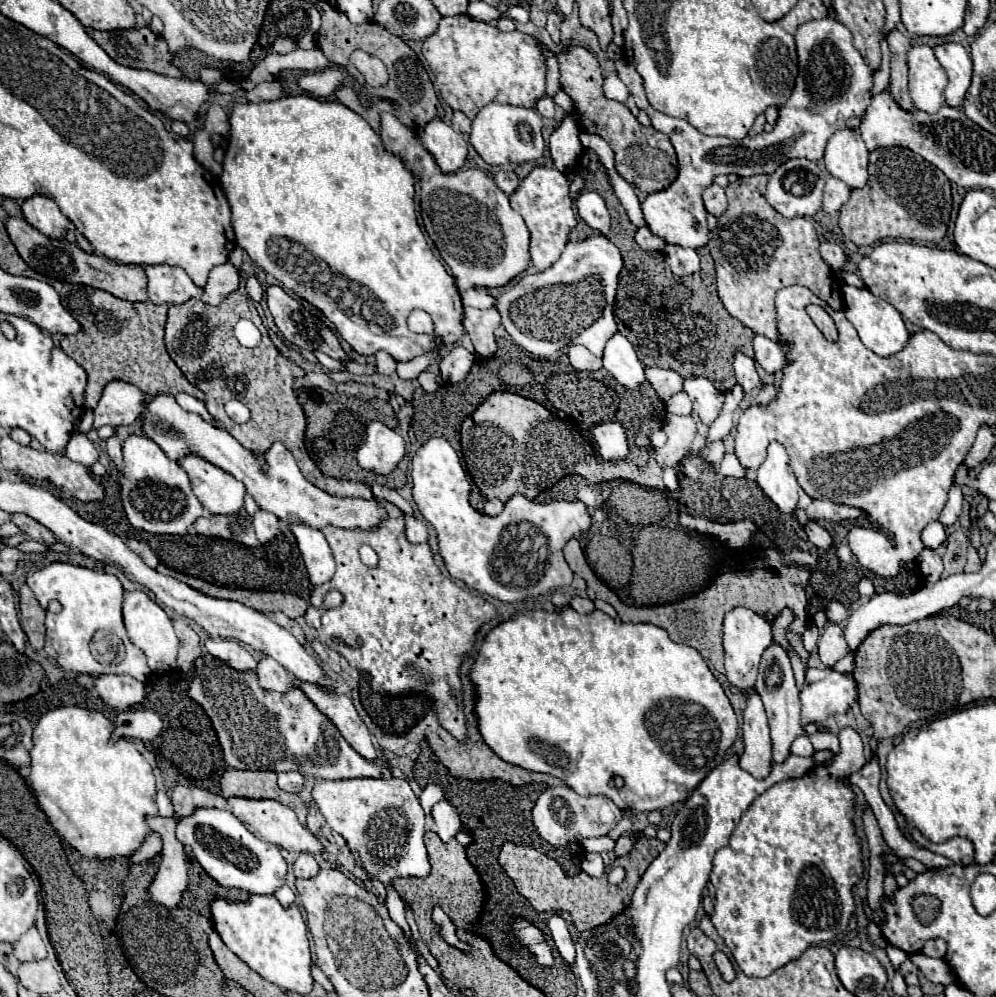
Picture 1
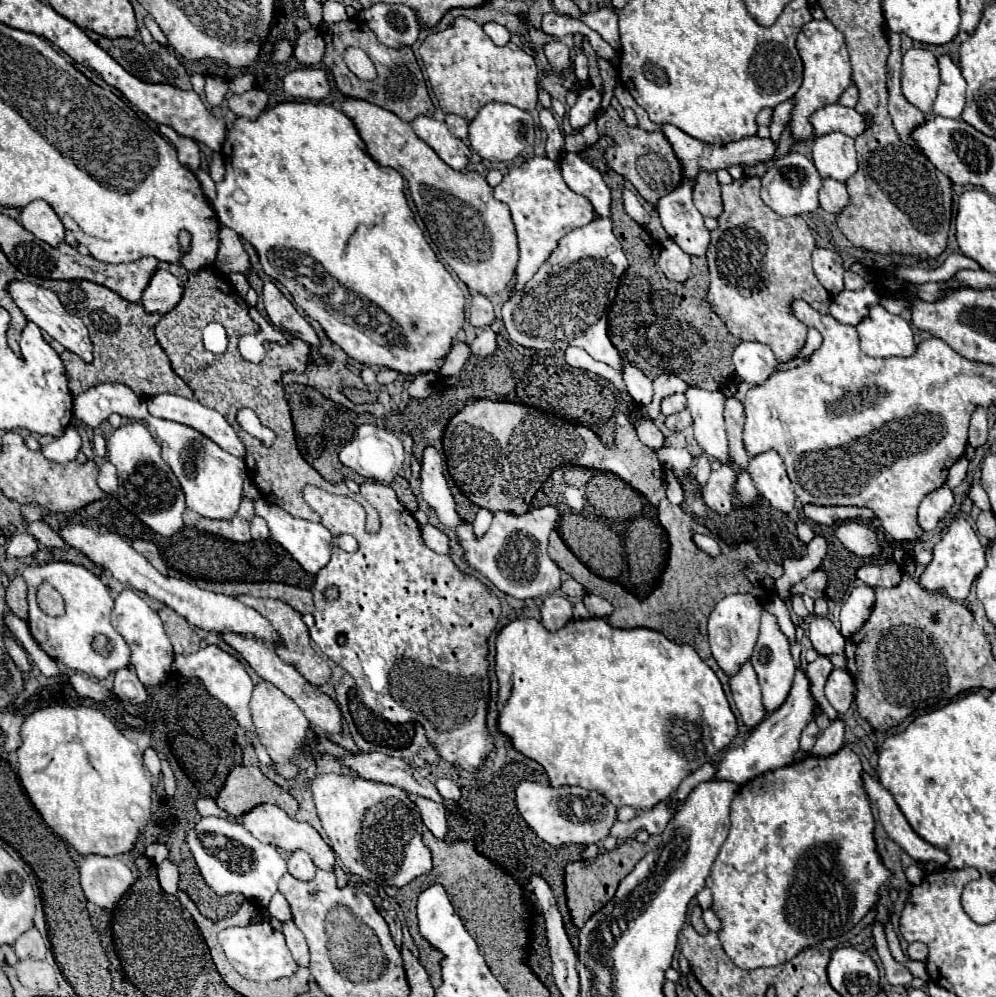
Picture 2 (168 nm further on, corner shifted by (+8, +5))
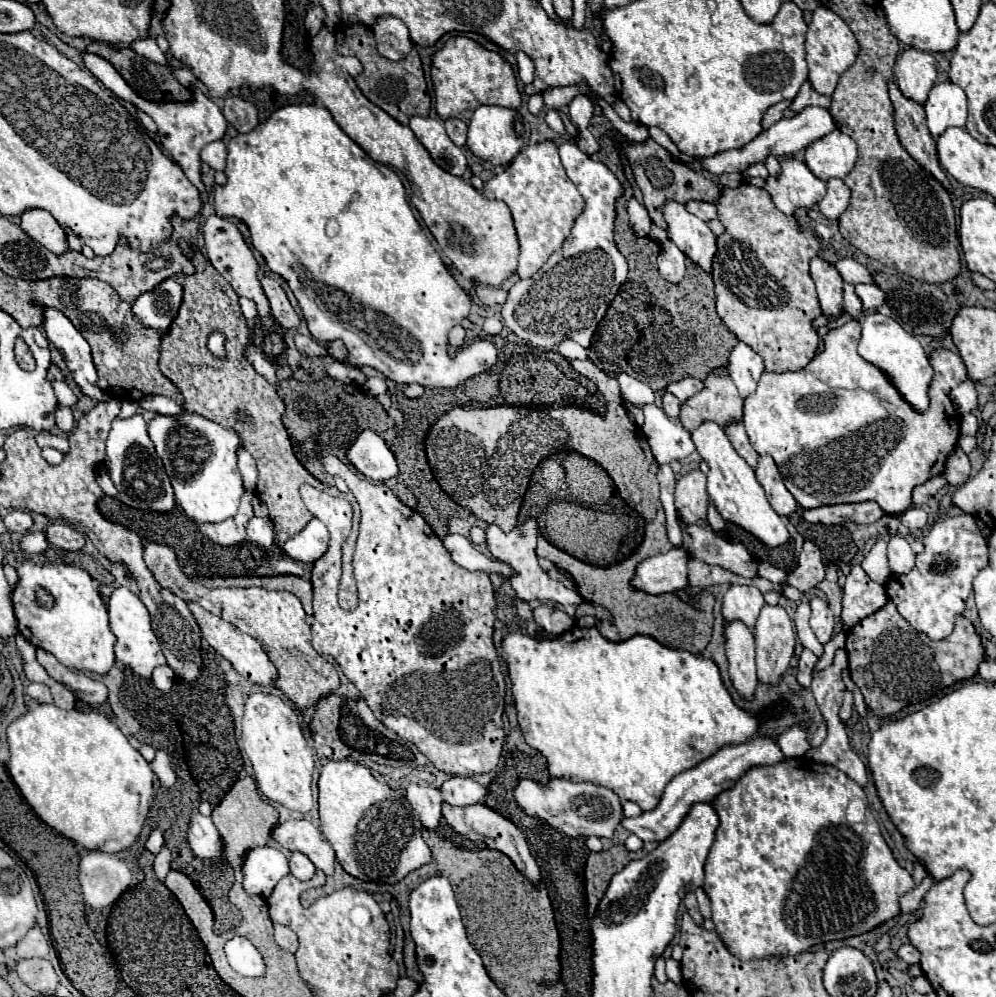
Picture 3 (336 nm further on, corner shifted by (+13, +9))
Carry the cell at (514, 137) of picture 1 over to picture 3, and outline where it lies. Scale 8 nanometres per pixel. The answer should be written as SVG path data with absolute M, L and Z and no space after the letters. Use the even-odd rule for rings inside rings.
M480 105L468 125L468 149L492 165L506 165L510 163L530 139L530 125L528 121L514 109L496 107L496 105Z

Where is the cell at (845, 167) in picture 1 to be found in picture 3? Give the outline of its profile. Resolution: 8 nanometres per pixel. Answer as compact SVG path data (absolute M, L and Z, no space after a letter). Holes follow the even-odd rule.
M834 129L826 137L808 145L804 153L804 163L822 181L832 177L844 179L854 169L856 159L858 149L854 139L840 129Z

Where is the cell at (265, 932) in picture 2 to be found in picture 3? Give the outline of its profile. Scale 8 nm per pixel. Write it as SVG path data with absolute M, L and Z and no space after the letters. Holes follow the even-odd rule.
M234 937L226 943L226 957L230 965L246 977L260 977L266 969L258 949L244 937Z

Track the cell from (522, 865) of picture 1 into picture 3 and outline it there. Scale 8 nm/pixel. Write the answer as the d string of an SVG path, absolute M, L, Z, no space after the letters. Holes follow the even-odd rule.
M618 843L602 853L588 855L584 885L586 885L586 901L588 901L588 915L590 917L596 913L596 907L602 901L612 875L622 871L630 861L642 859L652 849L654 849L654 845L648 843L648 845L644 845L644 849L630 853L630 851L626 851L626 847L622 843Z

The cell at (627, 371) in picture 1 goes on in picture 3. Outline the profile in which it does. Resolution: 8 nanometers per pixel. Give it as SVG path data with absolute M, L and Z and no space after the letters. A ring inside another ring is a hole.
M644 405L642 411L642 431L658 465L666 465L676 459L686 459L690 453L694 453L696 447L688 429L666 417L666 413L656 405Z

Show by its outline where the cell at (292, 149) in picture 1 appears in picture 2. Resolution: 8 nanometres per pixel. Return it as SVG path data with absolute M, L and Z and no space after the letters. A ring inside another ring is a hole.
M285 101L279 103L271 109L265 109L257 119L247 119L247 117L237 117L233 121L233 127L227 131L223 149L221 149L223 161L225 161L225 177L223 181L217 183L217 197L213 201L213 209L223 225L233 229L239 237L247 239L263 265L263 271L279 281L295 299L295 303L315 321L321 323L325 329L327 337L339 345L351 359L355 359L361 365L375 365L375 347L373 345L383 345L385 349L391 349L393 353L393 363L391 365L381 365L389 369L397 369L399 373L427 373L433 371L437 373L439 367L443 365L445 355L451 349L451 341L457 335L457 331L463 327L465 321L465 295L461 287L455 283L451 273L443 267L443 263L435 257L433 249L425 241L423 231L413 219L413 211L407 205L407 199L403 197L403 177L391 169L391 167L381 167L375 159L365 149L365 143L355 127L355 123L339 109L333 105L325 103L311 103L311 101Z

